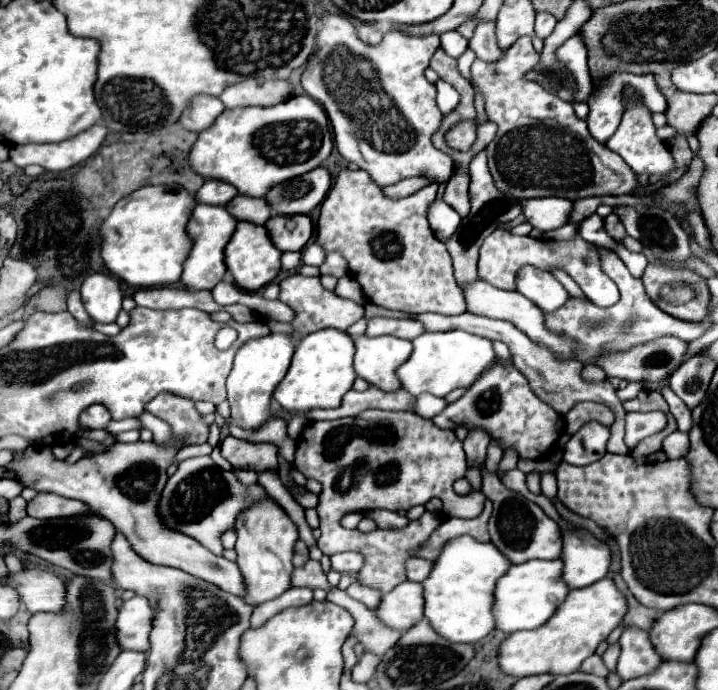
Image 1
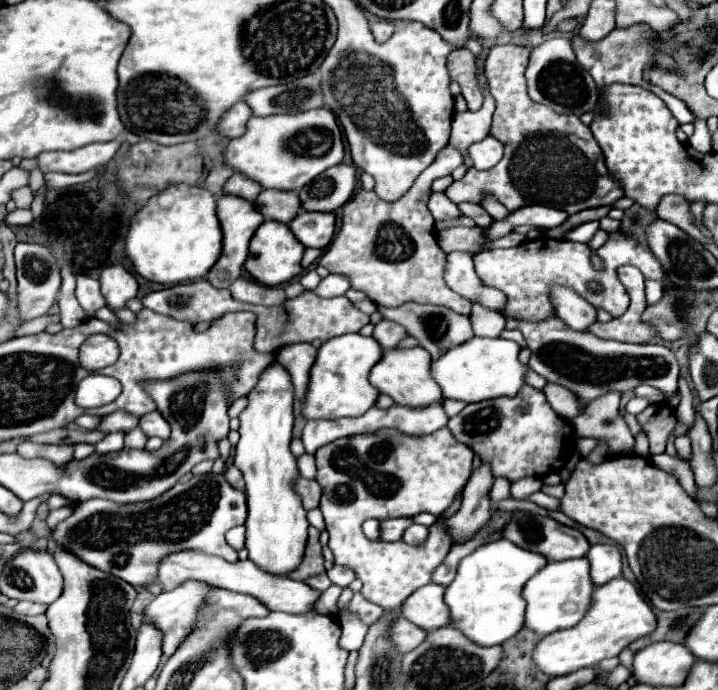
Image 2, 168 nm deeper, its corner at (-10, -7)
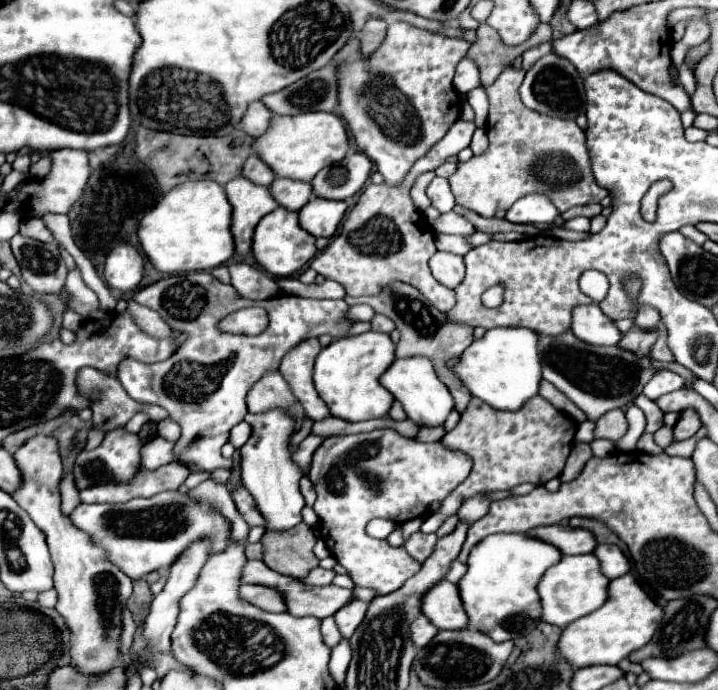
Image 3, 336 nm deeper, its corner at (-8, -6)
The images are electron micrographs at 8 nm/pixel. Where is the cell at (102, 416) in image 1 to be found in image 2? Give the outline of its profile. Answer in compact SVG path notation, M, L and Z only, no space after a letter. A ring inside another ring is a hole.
M80 415L74 423L76 423L80 429L92 431L92 429L96 429L96 427L100 425L100 421L102 421L102 417L98 417L98 415Z

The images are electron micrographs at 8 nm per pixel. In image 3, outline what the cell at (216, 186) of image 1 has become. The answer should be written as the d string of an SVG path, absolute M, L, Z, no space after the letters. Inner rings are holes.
M250 154L246 164L244 164L244 170L242 170L242 176L246 176L248 180L256 182L256 184L262 184L262 186L268 186L274 182L276 174L258 158L258 154Z

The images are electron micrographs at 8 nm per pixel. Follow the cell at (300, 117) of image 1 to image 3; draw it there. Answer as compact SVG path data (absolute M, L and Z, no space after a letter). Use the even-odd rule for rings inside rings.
M330 112L298 114L296 118L272 118L272 124L264 136L254 142L256 154L284 178L310 182L324 166L340 162L348 152L346 122Z

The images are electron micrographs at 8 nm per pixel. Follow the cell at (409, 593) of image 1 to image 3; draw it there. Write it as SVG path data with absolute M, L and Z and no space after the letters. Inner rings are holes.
M442 580L422 598L422 614L440 630L468 628L468 614L462 606L456 584Z

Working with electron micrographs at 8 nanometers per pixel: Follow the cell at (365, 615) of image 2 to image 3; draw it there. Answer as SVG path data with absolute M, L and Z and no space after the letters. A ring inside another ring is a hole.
M352 600L350 604L346 604L344 608L340 608L336 614L334 614L334 620L338 624L338 630L342 634L342 638L350 638L352 632L358 628L358 624L364 620L364 614L366 614L366 608L368 608L368 602L362 602L362 600Z

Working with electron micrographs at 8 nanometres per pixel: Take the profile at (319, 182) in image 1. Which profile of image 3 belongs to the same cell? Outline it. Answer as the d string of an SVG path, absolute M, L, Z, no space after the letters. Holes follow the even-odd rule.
M356 152L344 160L320 170L312 180L314 194L332 200L346 200L362 190L370 178L372 162L366 154Z

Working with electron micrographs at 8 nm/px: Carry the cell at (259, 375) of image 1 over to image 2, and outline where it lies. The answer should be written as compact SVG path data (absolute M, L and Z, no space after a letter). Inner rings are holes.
M278 361L270 363L246 397L248 405L238 417L240 441L234 457L234 463L246 481L246 549L262 571L286 577L300 567L308 539L306 511L292 487L292 481L298 477L298 467L296 457L290 451L294 425L294 385L290 383L290 373L278 365Z

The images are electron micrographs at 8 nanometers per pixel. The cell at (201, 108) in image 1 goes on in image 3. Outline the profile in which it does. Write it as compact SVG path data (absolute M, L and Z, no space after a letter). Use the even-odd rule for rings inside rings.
M252 102L240 122L240 126L244 128L246 134L258 138L260 134L264 134L270 126L270 120L272 120L272 112L262 104L262 102Z

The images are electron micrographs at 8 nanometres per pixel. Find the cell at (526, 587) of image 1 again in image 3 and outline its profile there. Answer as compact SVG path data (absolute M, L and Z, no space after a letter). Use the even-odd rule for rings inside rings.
M594 554L562 556L558 564L546 570L546 574L538 584L538 594L542 598L542 608L544 608L542 620L564 628L570 622L598 610L608 598L608 584L610 580L604 578L600 570L600 560Z

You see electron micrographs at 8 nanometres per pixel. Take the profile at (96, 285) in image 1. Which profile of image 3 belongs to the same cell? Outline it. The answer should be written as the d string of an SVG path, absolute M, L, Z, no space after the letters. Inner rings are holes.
M120 242L108 252L104 278L112 290L130 292L134 290L144 274L144 256L130 244Z

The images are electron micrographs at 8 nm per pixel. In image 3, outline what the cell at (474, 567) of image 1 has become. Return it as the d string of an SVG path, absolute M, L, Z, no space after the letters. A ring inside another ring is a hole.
M518 532L494 534L476 544L468 556L468 572L458 584L470 626L486 632L494 642L516 640L534 630L534 624L542 618L536 586L544 572L560 558L562 554L556 546Z

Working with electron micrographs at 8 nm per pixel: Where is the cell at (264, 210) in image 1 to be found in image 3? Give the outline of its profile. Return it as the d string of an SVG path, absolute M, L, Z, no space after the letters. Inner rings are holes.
M276 178L270 184L270 190L278 204L288 210L300 210L312 198L310 182L296 182L290 178Z

